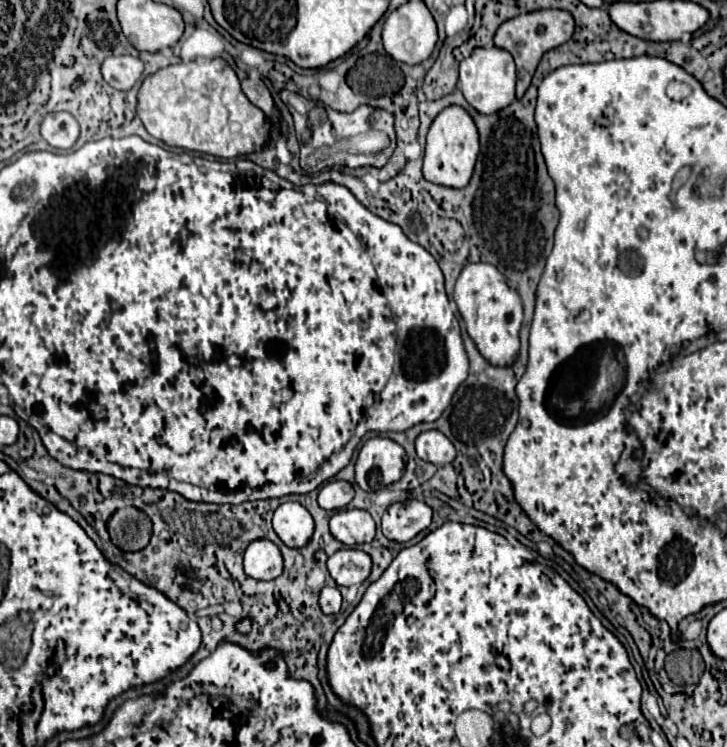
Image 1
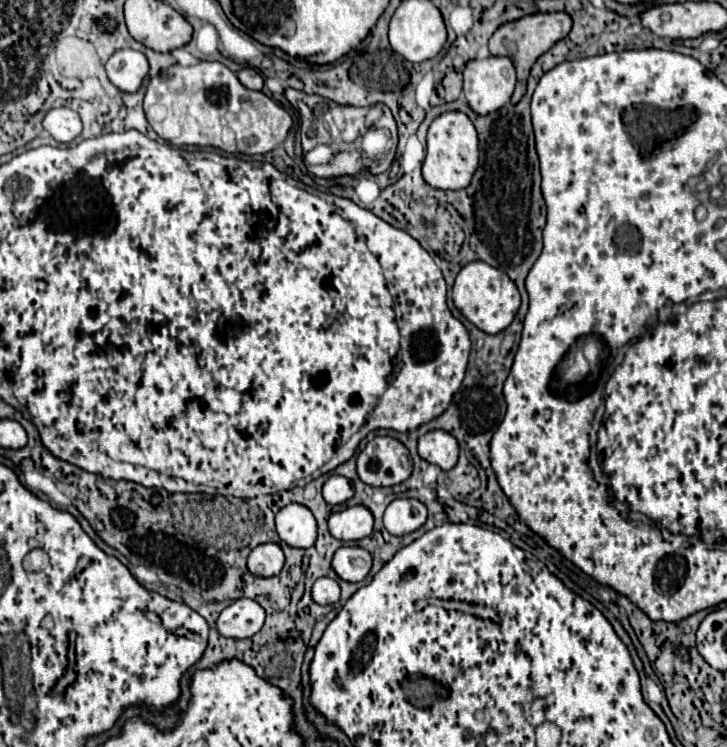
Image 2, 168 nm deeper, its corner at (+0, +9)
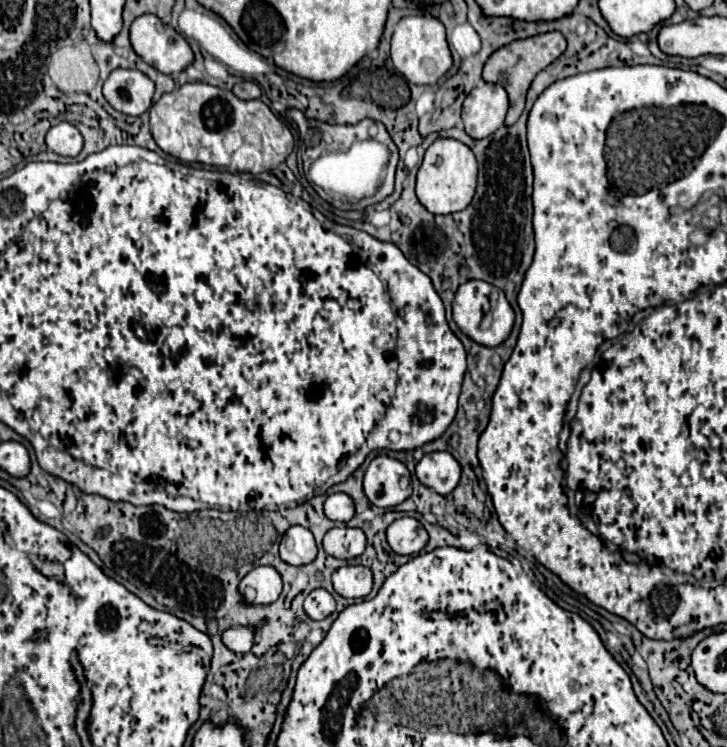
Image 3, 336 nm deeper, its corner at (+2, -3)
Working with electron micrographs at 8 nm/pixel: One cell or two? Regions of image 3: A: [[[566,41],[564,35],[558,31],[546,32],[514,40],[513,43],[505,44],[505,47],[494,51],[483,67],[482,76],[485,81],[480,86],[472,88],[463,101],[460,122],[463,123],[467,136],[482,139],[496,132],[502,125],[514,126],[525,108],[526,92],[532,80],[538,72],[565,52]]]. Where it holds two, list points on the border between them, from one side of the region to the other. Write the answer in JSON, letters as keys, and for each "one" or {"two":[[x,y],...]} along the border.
{"A":{"two":[[484,81],[499,83],[506,92],[508,109],[504,118],[505,124]]}}

